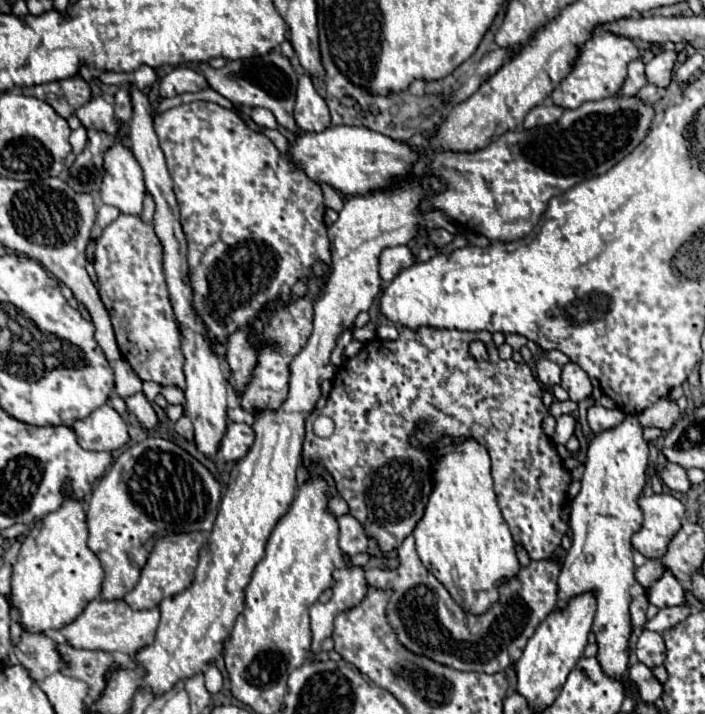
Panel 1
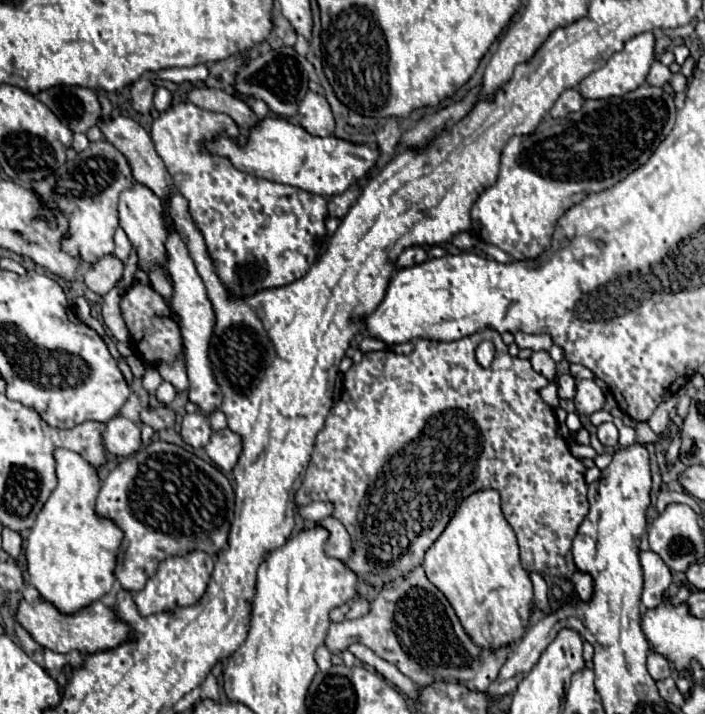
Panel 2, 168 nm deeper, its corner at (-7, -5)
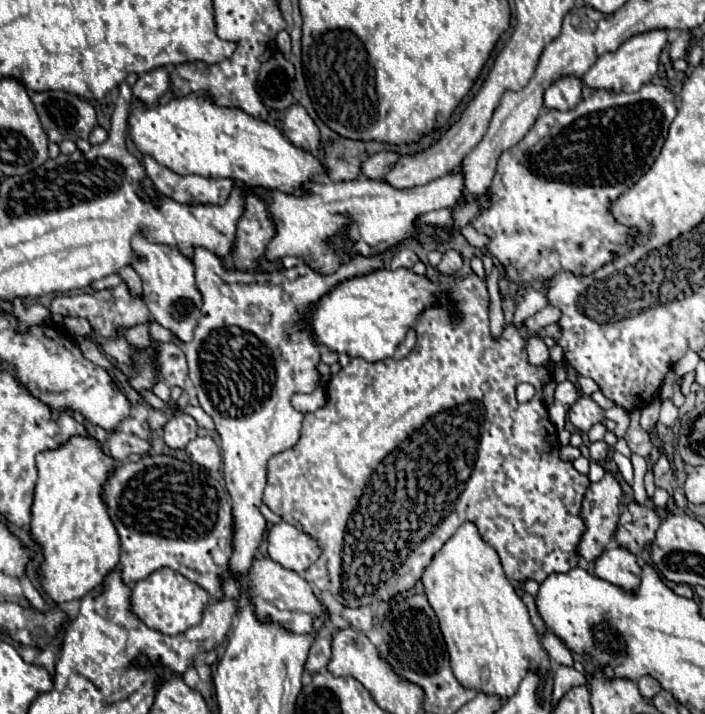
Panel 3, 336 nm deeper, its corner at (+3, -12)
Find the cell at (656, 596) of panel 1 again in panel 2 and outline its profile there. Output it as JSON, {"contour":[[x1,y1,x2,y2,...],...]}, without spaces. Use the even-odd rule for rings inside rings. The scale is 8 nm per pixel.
{"contour":[[640,551,640,563,644,571,642,603,648,609,654,609,664,601,664,595,672,585,672,571,654,551]]}

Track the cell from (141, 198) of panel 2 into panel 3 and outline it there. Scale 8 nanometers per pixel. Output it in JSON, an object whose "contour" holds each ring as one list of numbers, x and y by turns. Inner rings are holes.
{"contour":[[142,234,134,236,132,250,140,258,132,264,132,268,142,276,144,302,150,314,160,326,172,330,182,342,192,340,194,328,200,320,200,308,202,308,202,294,194,282,194,264,188,258,180,256,180,252,176,252,174,248,144,240]]}

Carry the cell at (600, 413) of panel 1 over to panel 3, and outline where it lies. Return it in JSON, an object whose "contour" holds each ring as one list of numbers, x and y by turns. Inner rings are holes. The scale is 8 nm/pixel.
{"contour":[[594,442,594,444,590,444,590,456,592,456,594,462,606,460,608,458,608,446,606,446,606,442]]}

